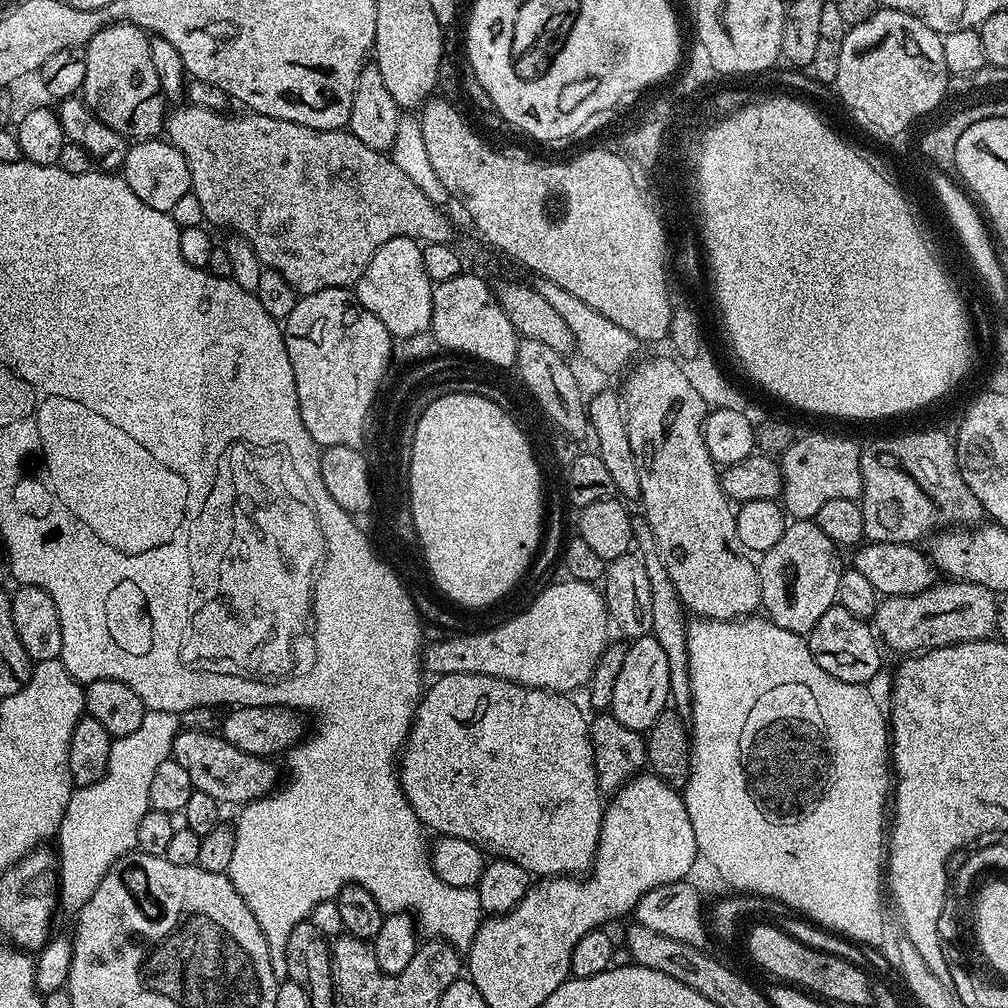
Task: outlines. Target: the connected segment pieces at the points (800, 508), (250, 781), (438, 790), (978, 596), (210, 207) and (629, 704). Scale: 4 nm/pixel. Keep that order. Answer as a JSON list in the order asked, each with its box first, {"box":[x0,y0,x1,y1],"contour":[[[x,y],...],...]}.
[{"box":[779,432,864,520],"contour":[[[812,432],[809,436],[797,435],[792,444],[779,457],[780,473],[784,479],[782,507],[792,520],[815,518],[825,502],[833,498],[850,498],[859,501],[864,495],[858,443],[844,436],[831,436],[828,432]]]},{"box":[171,730,277,806],"contour":[[[180,730],[174,738],[171,759],[186,770],[193,789],[202,794],[210,794],[222,806],[236,804],[243,806],[269,795],[277,787],[276,768],[271,759],[238,750],[230,746],[223,735],[216,732],[186,732]]]},{"box":[398,674,606,878],"contour":[[[446,674],[435,677],[431,682],[433,684],[429,688],[427,685],[426,691],[420,697],[420,705],[416,707],[416,716],[412,720],[411,730],[408,731],[408,739],[398,756],[400,785],[421,825],[425,829],[433,828],[440,836],[462,838],[493,857],[518,862],[522,870],[536,878],[587,873],[596,859],[596,847],[606,804],[594,770],[590,720],[587,715],[584,717],[583,710],[572,701],[573,697],[547,692],[545,688],[527,688],[509,680],[482,674]]]},{"box":[874,579,997,654],"contour":[[[949,579],[909,596],[886,596],[877,603],[874,631],[900,654],[919,654],[942,646],[989,639],[996,632],[997,593],[986,586]]]},{"box":[166,108,453,296],"contour":[[[173,108],[166,116],[166,139],[182,150],[182,158],[190,166],[191,192],[202,206],[205,221],[213,229],[229,228],[245,240],[258,254],[261,265],[274,269],[300,296],[327,288],[352,288],[370,266],[370,258],[394,238],[405,236],[424,244],[453,243],[445,209],[430,202],[394,166],[391,155],[358,142],[350,131],[314,130],[249,111],[244,116],[227,116],[227,111],[215,108]]]},{"box":[610,636,670,734],"contour":[[[643,636],[631,641],[626,650],[626,658],[623,659],[622,670],[619,671],[617,682],[614,685],[610,714],[614,718],[618,718],[618,722],[622,722],[622,726],[644,734],[654,726],[658,714],[665,712],[669,704],[670,662],[666,662],[666,654],[662,651],[662,646],[658,646],[658,642],[652,636]]]}]

